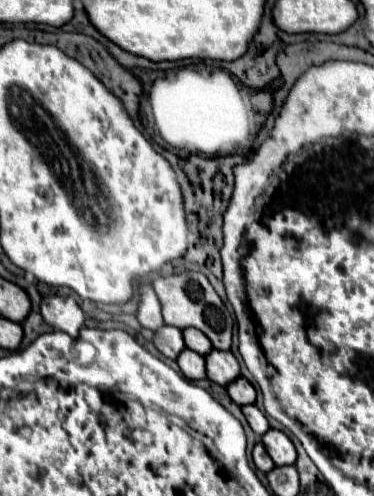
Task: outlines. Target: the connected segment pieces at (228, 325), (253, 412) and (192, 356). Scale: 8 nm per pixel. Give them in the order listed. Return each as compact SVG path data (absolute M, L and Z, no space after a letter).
M186 270L182 274L174 274L174 276L158 276L158 278L152 280L152 286L154 286L154 292L160 300L162 318L164 318L166 324L172 324L176 328L194 326L210 338L214 348L230 350L232 328L234 328L232 316L230 316L224 302L220 300L220 296L216 294L216 290L212 288L212 284L208 282L208 278L202 272Z
M254 404L242 406L242 412L244 412L244 416L246 416L250 428L252 428L258 436L262 436L262 434L268 430L268 420L266 420L266 416L264 416Z
M184 348L178 358L176 358L182 374L188 378L188 380L204 380L206 378L206 370L204 370L204 358L188 348Z

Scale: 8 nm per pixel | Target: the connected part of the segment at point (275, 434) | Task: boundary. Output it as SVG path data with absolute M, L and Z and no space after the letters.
M270 428L262 436L262 444L264 444L268 456L274 460L276 466L284 466L284 464L294 464L296 462L296 448L294 448L292 440L284 432Z

